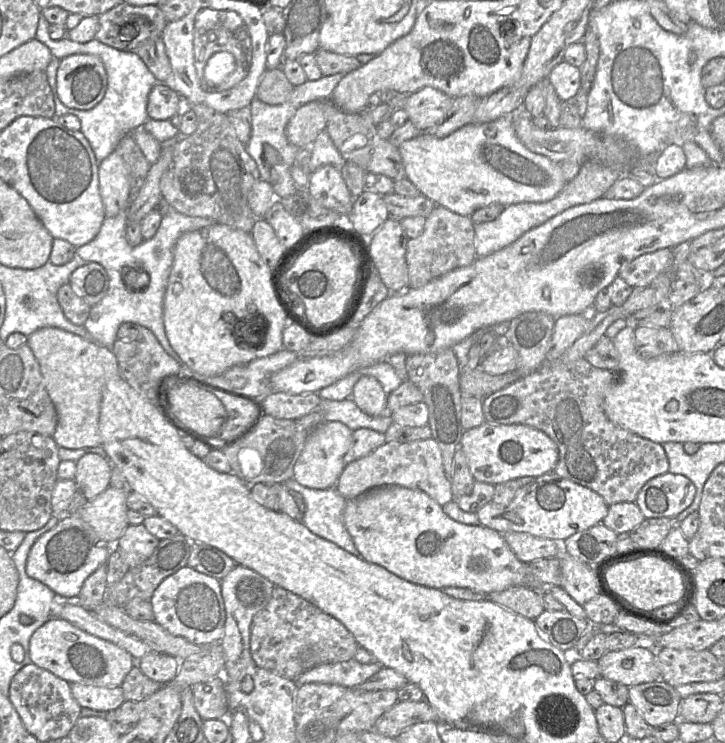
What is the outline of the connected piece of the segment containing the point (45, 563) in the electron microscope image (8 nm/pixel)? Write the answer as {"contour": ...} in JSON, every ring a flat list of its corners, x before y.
{"contour":[[63,515,57,525,40,536,31,547,26,574,48,586,62,599,76,600,84,581,107,563,112,545,103,543,77,515]]}

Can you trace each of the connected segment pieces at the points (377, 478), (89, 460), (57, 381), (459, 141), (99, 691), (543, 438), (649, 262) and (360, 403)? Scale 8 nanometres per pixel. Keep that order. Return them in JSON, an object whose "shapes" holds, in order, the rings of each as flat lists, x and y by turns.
{"shapes":[[[432,438,412,442,388,440,367,456,347,464,335,489,349,500,371,489,392,485,421,490,442,507,453,500,451,480,444,472,441,450]],[[85,454,76,462,74,482,87,501,93,500,110,485,112,464,98,454]],[[55,327,38,329,27,337,40,366,46,391,55,407,58,422,53,440,58,447,80,449,101,444,99,416,106,383,120,377,118,361,110,348]],[[512,115,484,124,467,124,445,138,436,138,422,132,415,138,403,142,398,147,406,178,419,190,420,194,451,212,470,217,476,210,500,204,509,206,519,203,541,203,556,197,565,187,560,164,547,157,528,150,518,139]],[[70,683,70,688,74,699,82,708,109,712,126,701,121,687,100,687]],[[485,421,464,431,460,447,475,481,492,485,551,473,558,461,556,443,544,432,524,424,492,424]],[[672,248,643,254,623,265,618,272,631,287,647,286,671,264]],[[362,376,353,387,351,399,367,415,378,417,387,412,387,394,373,376]]]}

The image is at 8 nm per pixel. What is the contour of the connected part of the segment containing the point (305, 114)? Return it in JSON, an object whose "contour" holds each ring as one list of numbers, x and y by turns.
{"contour":[[315,100,297,109,285,133,292,145,302,148,310,146,325,128,324,101]]}

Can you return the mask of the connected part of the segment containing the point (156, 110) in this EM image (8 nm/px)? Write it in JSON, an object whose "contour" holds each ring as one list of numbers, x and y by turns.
{"contour":[[157,82,148,95,147,115,153,120,170,120,176,114,180,114,188,103,168,87,165,83]]}

